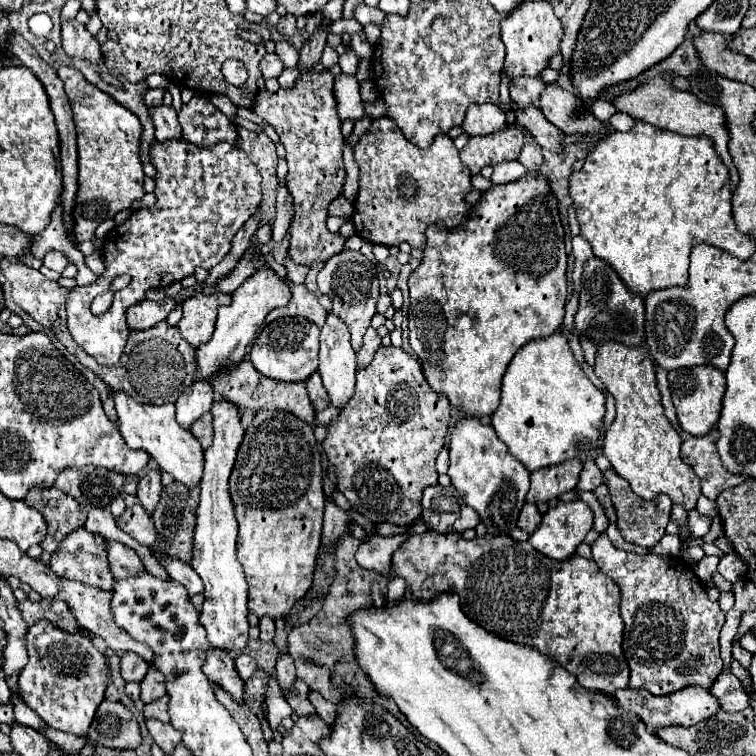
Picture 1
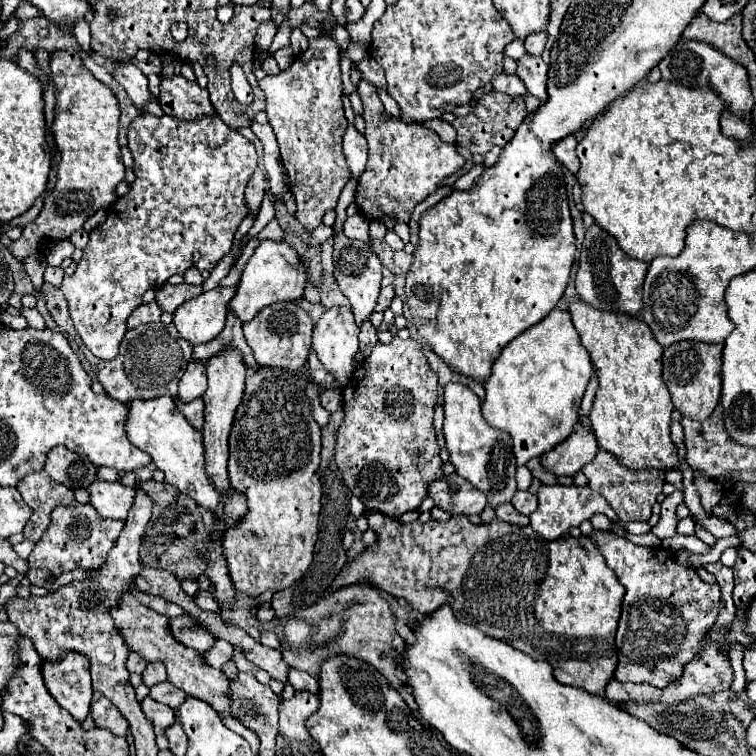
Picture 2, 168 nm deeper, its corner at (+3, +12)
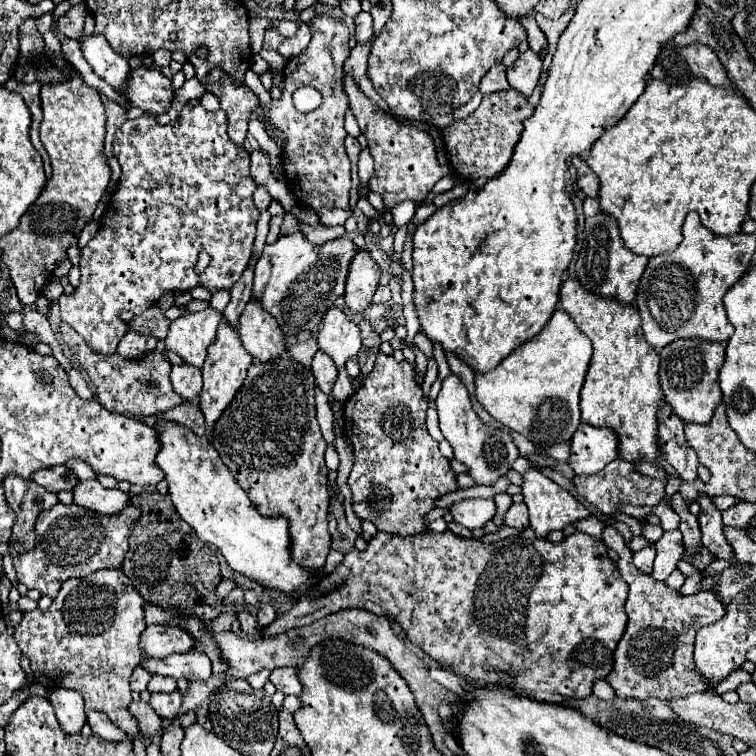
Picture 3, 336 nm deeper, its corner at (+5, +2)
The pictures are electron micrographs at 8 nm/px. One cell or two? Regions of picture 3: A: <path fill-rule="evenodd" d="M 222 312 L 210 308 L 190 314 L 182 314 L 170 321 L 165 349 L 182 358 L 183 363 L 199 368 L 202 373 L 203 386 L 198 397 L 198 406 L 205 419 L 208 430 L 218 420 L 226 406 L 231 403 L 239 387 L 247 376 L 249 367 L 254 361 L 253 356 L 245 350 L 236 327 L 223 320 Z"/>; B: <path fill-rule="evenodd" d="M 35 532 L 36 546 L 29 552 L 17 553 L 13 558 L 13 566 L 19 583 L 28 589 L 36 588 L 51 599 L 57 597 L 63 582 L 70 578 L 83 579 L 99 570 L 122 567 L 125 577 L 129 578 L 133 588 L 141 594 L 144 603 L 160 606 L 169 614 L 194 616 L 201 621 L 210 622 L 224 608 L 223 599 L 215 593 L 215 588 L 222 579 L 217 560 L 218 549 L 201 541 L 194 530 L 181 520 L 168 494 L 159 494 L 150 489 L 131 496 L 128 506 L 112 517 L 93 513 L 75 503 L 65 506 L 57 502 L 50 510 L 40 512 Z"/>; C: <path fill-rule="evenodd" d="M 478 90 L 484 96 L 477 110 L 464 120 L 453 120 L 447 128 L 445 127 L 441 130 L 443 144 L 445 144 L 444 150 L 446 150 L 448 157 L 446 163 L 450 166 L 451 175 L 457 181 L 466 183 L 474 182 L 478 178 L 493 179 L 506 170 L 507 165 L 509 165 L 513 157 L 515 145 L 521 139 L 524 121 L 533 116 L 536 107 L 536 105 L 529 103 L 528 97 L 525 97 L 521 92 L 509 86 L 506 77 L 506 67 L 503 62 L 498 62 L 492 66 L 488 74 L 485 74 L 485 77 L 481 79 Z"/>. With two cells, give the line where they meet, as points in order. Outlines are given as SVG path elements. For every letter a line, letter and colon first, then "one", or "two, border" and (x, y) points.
A: two, border (223, 320), (217, 326), (213, 342), (207, 348), (206, 358), (199, 368)
B: two, border (130, 500), (141, 512), (128, 537), (122, 566)
C: two, border (509, 86), (507, 89), (484, 95)

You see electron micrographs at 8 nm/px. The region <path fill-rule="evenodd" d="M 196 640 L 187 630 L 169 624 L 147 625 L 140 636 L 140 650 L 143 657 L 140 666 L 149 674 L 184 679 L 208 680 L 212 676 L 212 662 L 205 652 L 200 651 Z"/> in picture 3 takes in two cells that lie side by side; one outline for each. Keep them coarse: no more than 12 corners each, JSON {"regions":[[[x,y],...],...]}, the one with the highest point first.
{"regions":[[[147,625],[143,658],[165,658],[197,645],[187,630]],[[197,649],[165,658],[143,658],[149,674],[208,680],[212,662]]]}

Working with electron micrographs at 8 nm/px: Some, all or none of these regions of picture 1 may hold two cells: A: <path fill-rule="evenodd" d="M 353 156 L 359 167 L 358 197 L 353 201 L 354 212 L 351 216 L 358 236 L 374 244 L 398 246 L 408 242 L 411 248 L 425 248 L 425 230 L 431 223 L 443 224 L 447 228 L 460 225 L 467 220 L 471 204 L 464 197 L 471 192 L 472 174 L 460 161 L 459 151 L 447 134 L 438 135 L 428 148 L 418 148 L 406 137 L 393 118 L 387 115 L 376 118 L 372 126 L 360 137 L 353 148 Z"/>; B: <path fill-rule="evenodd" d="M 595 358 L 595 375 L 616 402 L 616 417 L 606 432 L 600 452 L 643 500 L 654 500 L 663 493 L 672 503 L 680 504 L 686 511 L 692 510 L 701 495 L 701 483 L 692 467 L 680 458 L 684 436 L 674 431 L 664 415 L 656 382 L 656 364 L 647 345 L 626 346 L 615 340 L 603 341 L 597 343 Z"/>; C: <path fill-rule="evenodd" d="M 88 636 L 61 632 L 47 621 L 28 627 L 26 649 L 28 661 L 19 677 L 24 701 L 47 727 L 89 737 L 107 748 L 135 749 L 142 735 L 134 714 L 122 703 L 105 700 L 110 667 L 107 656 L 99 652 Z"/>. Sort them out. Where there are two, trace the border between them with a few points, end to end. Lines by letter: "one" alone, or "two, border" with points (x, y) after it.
A: one
B: one
C: two, border (104, 700), (96, 708), (87, 735)

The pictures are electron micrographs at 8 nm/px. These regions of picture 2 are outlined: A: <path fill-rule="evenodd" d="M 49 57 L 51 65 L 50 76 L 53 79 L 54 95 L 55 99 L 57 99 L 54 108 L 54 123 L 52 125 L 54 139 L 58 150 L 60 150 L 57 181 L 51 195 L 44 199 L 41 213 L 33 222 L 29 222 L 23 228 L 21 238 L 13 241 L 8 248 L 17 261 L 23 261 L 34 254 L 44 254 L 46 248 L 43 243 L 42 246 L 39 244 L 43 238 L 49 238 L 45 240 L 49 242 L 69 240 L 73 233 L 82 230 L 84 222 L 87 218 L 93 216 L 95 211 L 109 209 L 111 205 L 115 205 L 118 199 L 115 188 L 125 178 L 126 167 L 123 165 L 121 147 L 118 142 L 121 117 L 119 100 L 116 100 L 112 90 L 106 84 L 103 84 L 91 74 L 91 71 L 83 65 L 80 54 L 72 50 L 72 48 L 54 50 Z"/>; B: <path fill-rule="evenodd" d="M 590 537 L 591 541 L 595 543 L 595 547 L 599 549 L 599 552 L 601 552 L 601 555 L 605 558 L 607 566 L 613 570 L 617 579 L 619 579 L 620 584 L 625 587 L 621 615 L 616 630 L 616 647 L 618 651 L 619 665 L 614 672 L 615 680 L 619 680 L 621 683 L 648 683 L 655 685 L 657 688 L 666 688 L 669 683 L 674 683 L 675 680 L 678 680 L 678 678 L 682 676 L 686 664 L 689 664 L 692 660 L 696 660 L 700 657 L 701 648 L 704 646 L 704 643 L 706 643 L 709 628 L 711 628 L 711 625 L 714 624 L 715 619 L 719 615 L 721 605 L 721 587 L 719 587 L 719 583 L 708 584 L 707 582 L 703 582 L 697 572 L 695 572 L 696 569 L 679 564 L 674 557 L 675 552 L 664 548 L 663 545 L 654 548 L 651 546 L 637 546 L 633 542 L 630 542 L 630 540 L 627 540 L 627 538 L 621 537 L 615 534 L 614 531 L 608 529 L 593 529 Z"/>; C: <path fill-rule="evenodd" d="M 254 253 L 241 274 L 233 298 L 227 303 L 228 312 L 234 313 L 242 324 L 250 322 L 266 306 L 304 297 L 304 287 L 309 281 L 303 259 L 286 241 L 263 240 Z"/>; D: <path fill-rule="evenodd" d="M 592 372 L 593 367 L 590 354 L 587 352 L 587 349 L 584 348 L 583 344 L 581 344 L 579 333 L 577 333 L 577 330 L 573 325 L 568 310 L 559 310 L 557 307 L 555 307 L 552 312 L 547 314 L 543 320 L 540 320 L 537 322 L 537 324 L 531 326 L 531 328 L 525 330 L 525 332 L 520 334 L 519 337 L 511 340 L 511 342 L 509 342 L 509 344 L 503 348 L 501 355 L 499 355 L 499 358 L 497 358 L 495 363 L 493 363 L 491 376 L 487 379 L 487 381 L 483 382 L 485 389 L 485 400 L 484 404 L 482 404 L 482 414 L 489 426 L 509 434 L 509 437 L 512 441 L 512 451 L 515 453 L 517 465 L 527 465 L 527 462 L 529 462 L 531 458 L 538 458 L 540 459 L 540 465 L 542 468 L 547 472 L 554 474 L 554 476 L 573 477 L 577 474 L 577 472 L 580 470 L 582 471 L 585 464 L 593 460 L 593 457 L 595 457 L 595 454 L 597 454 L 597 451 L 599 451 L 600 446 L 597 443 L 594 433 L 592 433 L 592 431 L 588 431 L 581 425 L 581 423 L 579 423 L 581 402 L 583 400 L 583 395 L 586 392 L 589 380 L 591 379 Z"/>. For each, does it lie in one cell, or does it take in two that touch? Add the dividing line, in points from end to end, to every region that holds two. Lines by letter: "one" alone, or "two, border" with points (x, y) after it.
A: one
B: one
C: one
D: two, border (580, 423), (569, 435), (546, 451), (540, 458)

